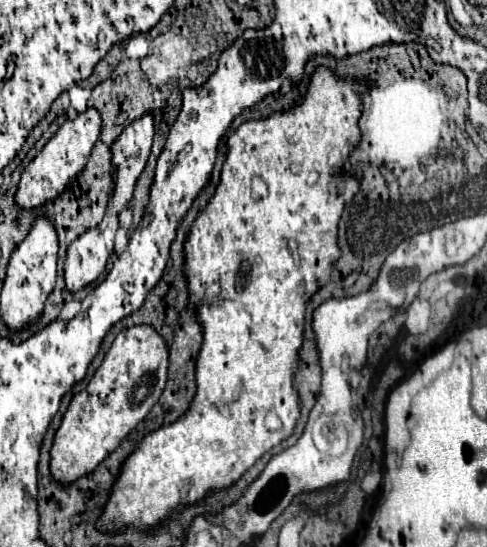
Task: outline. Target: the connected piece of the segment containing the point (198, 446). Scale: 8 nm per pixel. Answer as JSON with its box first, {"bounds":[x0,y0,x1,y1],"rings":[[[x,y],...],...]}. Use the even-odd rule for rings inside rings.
{"bounds":[98,67,366,527],"rings":[[[320,67],[308,87],[308,93],[304,97],[304,101],[294,107],[288,113],[274,113],[270,115],[266,121],[246,121],[238,127],[238,131],[234,135],[230,135],[228,139],[228,155],[222,167],[222,177],[220,183],[216,187],[214,197],[210,199],[210,203],[206,205],[206,209],[196,217],[190,235],[184,243],[184,251],[186,251],[186,271],[188,271],[188,283],[190,283],[190,301],[200,301],[200,321],[204,323],[204,343],[202,343],[202,351],[196,361],[195,377],[196,377],[196,399],[192,401],[190,409],[186,411],[186,415],[166,427],[160,427],[156,431],[152,431],[152,435],[146,435],[140,443],[140,447],[126,459],[122,471],[120,471],[120,479],[114,485],[114,493],[110,497],[110,507],[106,507],[106,515],[102,515],[102,523],[98,523],[98,527],[150,527],[156,525],[176,513],[180,513],[178,509],[184,507],[184,503],[196,503],[200,499],[206,497],[208,489],[220,489],[220,487],[228,487],[232,485],[236,479],[240,479],[240,475],[252,467],[268,449],[272,449],[274,445],[278,445],[282,439],[292,435],[292,429],[298,421],[298,393],[294,391],[294,371],[296,371],[296,363],[298,363],[298,349],[302,345],[302,331],[304,331],[304,311],[306,311],[306,301],[310,299],[310,295],[316,291],[316,285],[324,285],[330,281],[330,271],[332,271],[332,263],[338,259],[340,251],[336,245],[336,231],[338,231],[338,219],[342,215],[342,207],[346,203],[350,203],[350,199],[354,197],[354,193],[358,191],[358,179],[348,171],[346,175],[340,173],[340,169],[346,165],[348,161],[348,153],[350,149],[358,143],[358,115],[362,115],[362,107],[358,107],[358,95],[366,91],[366,87],[358,87],[358,83],[342,83],[338,79],[334,79],[334,75],[330,75],[330,71],[326,71],[326,67]],[[254,175],[266,179],[268,185],[268,197],[254,203],[250,197],[250,189],[252,189],[252,179]]]}

